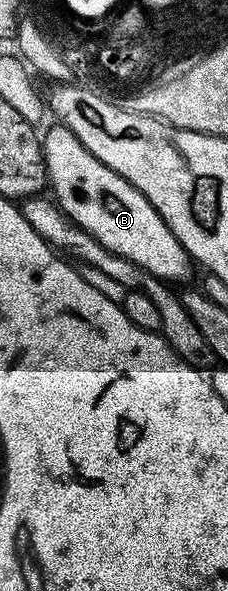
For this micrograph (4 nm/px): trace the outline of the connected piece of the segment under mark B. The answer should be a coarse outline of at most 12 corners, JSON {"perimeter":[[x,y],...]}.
{"perimeter":[[65,124],[44,134],[57,205],[167,284],[190,253]]}

